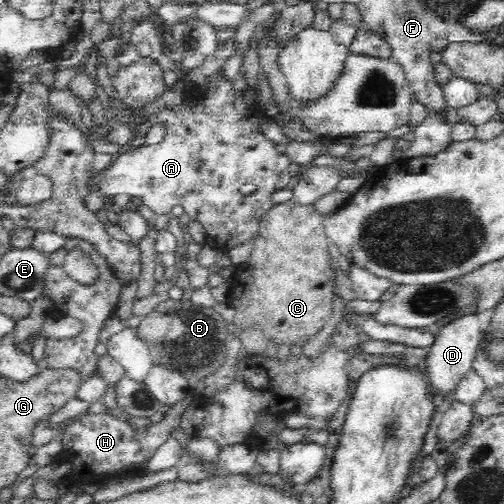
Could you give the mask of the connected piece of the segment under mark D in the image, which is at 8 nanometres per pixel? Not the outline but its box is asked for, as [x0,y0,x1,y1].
[426,310,483,400]

